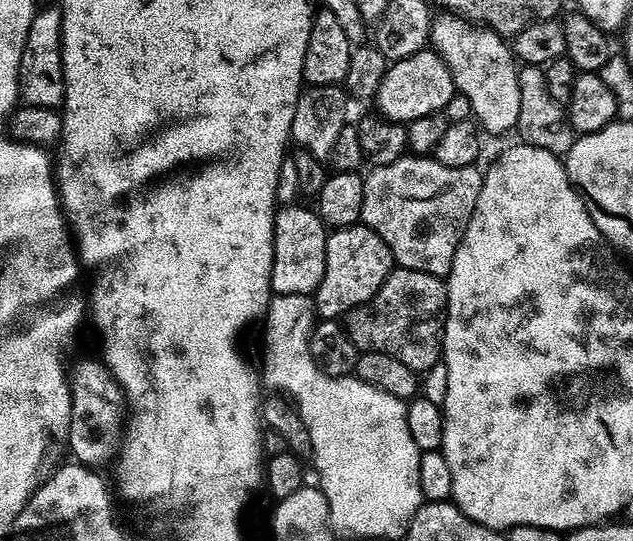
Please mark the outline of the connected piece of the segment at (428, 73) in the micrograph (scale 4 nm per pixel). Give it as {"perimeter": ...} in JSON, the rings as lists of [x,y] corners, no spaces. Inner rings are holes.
{"perimeter":[[[426,47],[407,58],[394,60],[383,75],[383,83],[379,83],[379,91],[375,98],[380,116],[402,123],[410,123],[421,116],[442,112],[455,96],[453,76],[447,63],[432,48]]]}

